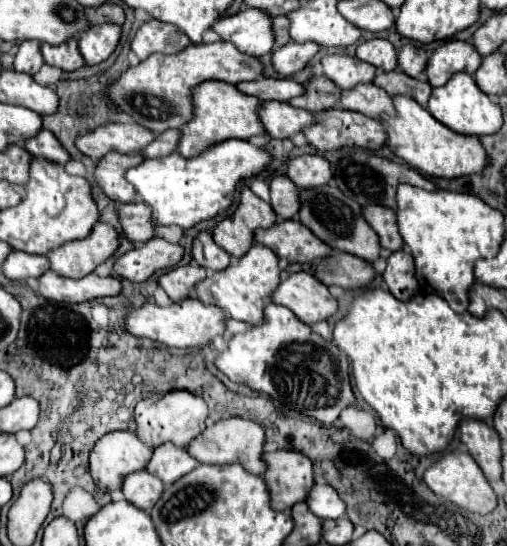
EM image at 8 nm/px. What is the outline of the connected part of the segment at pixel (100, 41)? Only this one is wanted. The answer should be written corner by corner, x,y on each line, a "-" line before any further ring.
115,23
93,25
79,35
79,49
87,65
97,65
105,61
117,47
121,39
121,27

